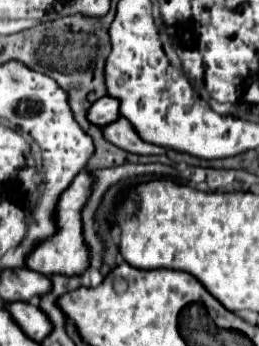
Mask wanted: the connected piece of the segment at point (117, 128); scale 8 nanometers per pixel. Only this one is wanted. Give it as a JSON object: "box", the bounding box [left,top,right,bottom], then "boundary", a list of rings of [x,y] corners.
{"box":[103,119,167,155],"boundary":[[[117,119],[115,123],[109,123],[107,127],[103,127],[105,131],[105,137],[125,149],[125,151],[131,151],[131,153],[139,153],[139,155],[159,155],[159,153],[165,153],[167,149],[161,147],[161,145],[153,145],[153,143],[147,143],[139,137],[139,133],[135,131],[135,127],[125,119]]]}

